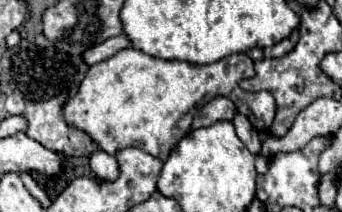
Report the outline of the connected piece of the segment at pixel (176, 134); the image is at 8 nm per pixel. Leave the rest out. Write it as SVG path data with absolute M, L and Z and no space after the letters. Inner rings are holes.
M128 47L88 69L78 93L64 105L63 115L68 125L86 131L100 149L110 155L116 155L124 147L138 147L166 161L172 147L190 129L196 105L208 93L212 69L222 69L226 63L240 63L240 81L256 74L254 62L246 53L225 57L216 65L194 65L188 61L152 57L140 49Z

